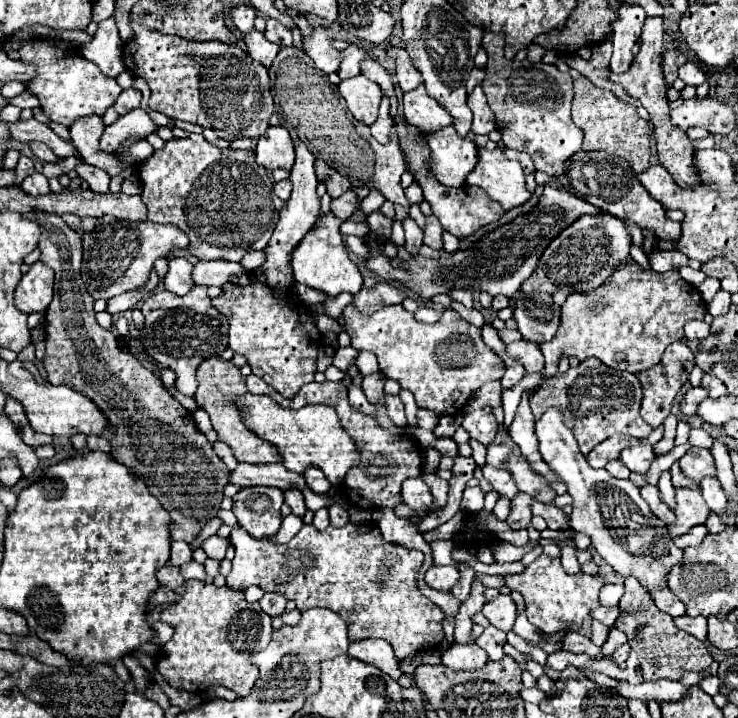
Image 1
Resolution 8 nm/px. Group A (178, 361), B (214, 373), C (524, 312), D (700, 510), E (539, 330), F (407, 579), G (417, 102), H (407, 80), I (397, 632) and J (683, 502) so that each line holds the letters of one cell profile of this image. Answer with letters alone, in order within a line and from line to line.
A
B
C E
D J
F I
G
H

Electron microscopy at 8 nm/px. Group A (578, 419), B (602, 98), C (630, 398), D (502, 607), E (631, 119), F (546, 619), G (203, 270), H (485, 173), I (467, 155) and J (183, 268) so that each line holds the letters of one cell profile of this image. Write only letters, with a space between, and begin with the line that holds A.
A C
B E
D
F
G
H
I
J

